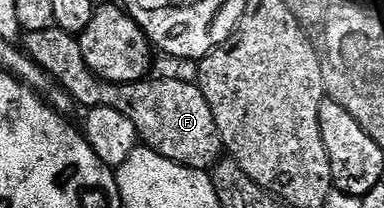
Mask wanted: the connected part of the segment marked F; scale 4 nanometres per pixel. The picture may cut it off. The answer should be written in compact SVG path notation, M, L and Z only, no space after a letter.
M56 26L45 30L23 32L21 47L29 58L33 58L33 62L37 62L37 66L41 66L41 70L48 72L51 79L57 81L70 94L76 105L84 104L84 109L87 110L108 108L109 110L117 110L117 114L125 114L125 118L129 118L129 122L133 122L140 141L146 147L152 148L157 154L161 154L178 164L184 164L186 168L200 170L214 169L215 165L224 159L223 139L217 130L213 110L209 110L209 102L198 83L191 81L190 84L187 80L151 80L152 78L144 78L138 80L135 84L114 84L108 80L102 80L100 76L93 74L93 70L89 70L89 66L81 54L78 35L71 35Z

